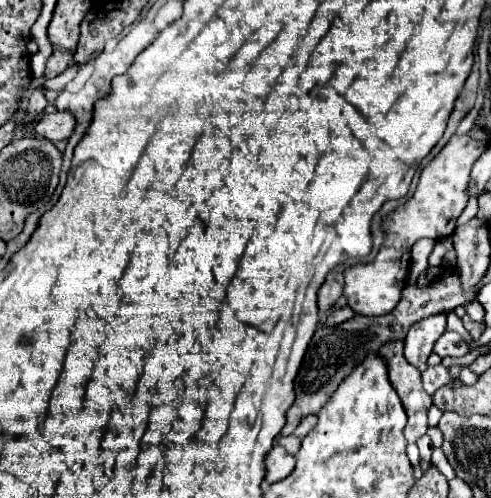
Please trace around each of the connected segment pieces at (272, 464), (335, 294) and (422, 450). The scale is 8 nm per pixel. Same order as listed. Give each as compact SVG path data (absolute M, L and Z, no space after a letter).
M275 444L267 456L265 456L265 480L267 482L279 482L283 480L285 476L289 476L295 468L295 458L285 450L281 448L279 444Z
M327 278L319 290L319 300L317 300L317 306L321 312L333 308L333 304L341 298L343 294L343 284L333 280L333 278Z
M425 434L417 440L417 446L419 446L419 458L421 458L421 472L427 470L427 464L431 462L431 452L433 452L433 444L431 444L431 438Z

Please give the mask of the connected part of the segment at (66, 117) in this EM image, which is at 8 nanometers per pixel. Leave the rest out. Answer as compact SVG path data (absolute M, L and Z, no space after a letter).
M51 112L51 114L41 116L41 122L35 124L35 130L51 142L59 142L59 140L71 138L75 124L77 122L75 122L75 116L71 112Z

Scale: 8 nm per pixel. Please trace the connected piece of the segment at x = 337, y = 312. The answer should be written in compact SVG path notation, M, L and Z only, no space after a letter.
M343 306L343 308L335 308L331 310L331 314L327 316L327 326L335 326L335 324L341 324L345 320L351 320L355 316L355 312L351 312L349 306Z

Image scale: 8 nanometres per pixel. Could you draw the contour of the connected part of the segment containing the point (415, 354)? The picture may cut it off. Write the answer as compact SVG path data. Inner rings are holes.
M447 314L427 316L421 322L415 322L405 338L405 358L419 370L427 368L427 358L433 352L433 344L445 332Z

